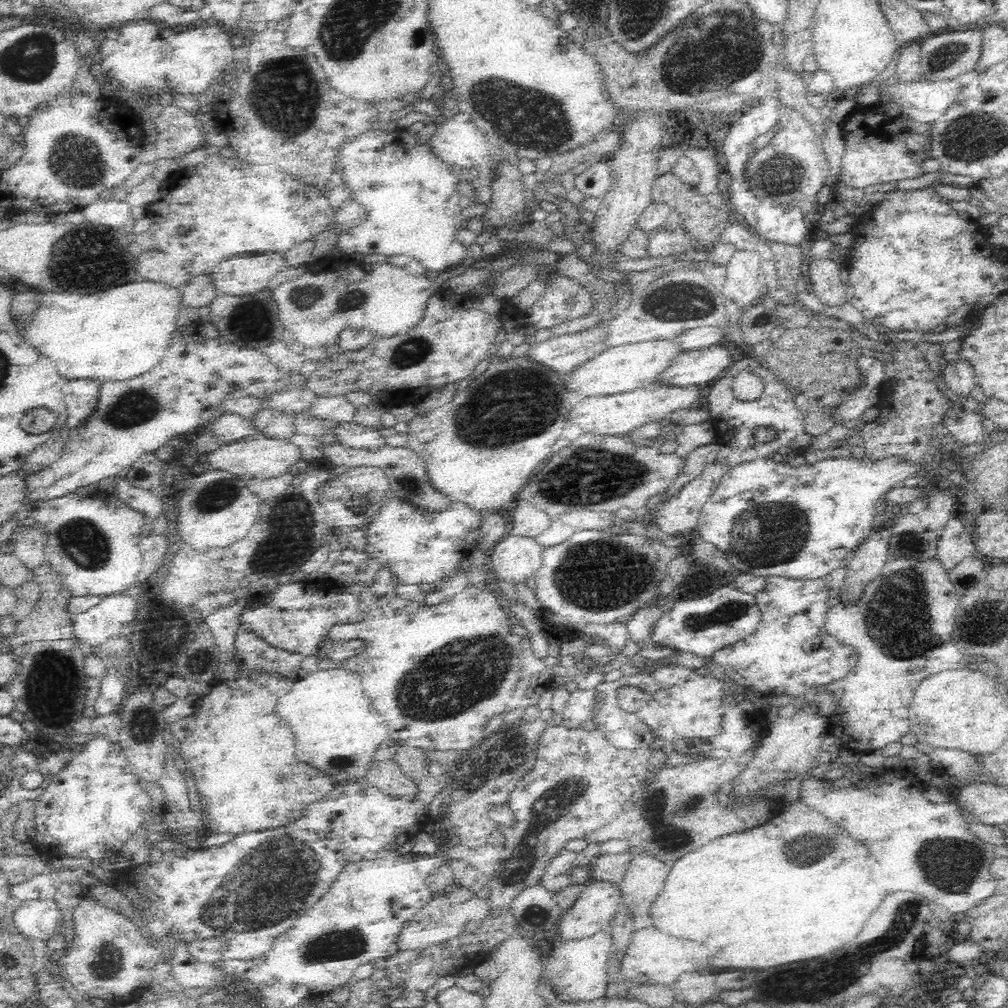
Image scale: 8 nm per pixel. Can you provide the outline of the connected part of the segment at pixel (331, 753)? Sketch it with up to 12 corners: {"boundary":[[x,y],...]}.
{"boundary":[[346,670],[298,680],[274,714],[296,756],[363,781],[386,722]]}

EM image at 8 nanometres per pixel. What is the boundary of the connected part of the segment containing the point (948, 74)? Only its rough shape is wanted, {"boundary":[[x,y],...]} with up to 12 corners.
{"boundary":[[935,25],[920,40],[928,81],[964,77],[981,58],[983,30]]}

